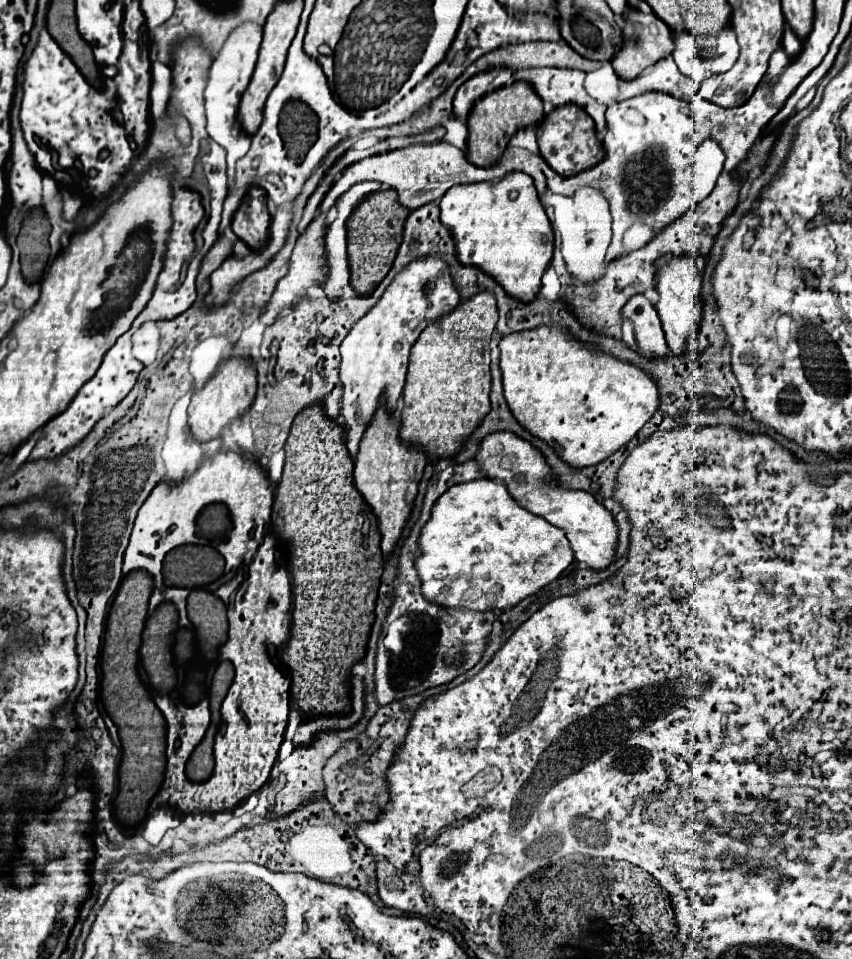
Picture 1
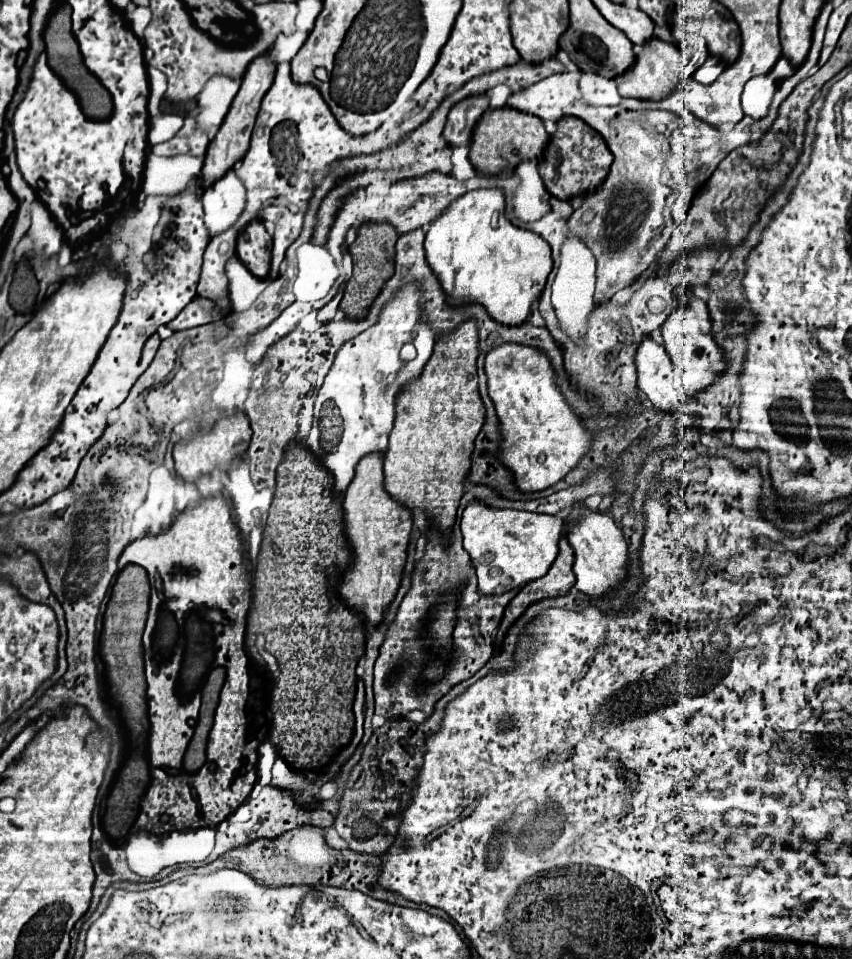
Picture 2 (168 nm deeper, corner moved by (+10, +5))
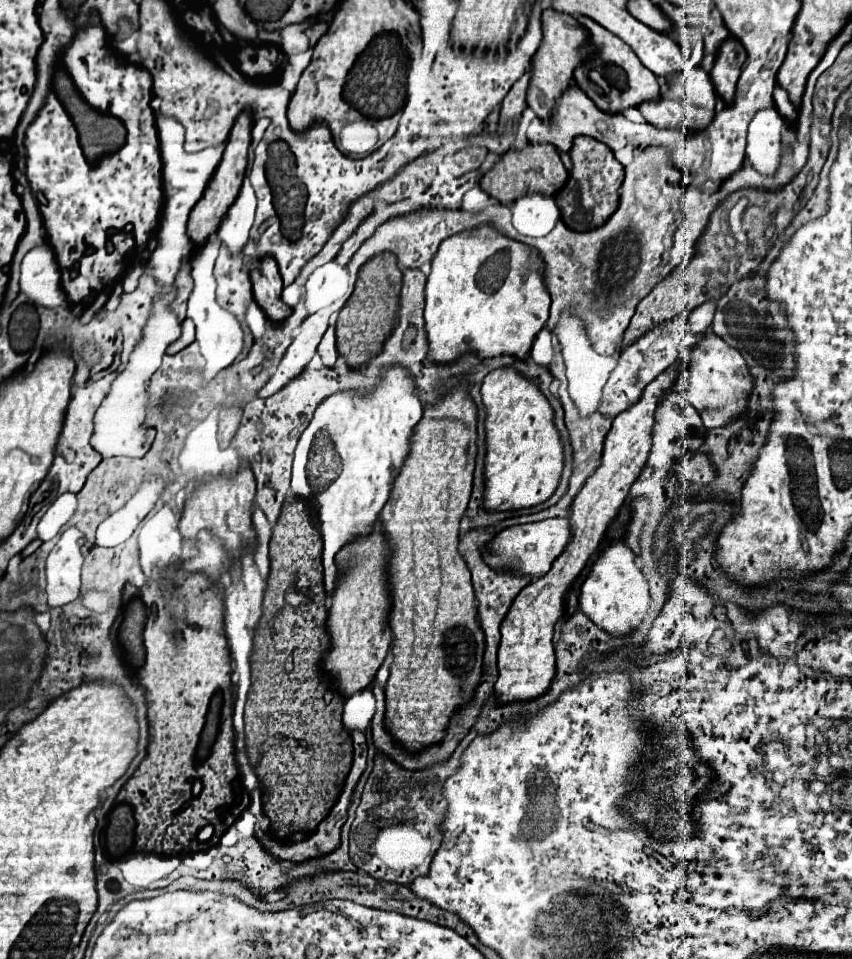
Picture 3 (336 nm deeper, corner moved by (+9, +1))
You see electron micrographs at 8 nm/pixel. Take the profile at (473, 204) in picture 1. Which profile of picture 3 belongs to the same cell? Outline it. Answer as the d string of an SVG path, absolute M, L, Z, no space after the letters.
M493 223L441 241L425 285L429 359L449 363L463 351L477 351L481 357L513 353L523 359L549 317L551 299L541 267L545 263L533 247L503 235Z

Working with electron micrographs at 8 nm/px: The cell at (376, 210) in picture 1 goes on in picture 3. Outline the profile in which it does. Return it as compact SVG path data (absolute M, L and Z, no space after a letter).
M385 251L381 255L375 255L359 269L355 291L337 317L337 351L345 355L345 363L351 363L353 367L363 365L365 361L369 361L369 353L377 353L377 349L381 349L381 341L385 341L385 337L389 337L389 329L393 329L399 291L401 291L401 269L397 267L397 257L393 253Z

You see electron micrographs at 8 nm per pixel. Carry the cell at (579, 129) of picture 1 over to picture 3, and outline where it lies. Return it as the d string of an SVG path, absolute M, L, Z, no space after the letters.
M579 135L573 139L569 157L573 165L569 179L553 199L561 209L561 219L571 229L597 227L601 221L607 221L609 213L613 213L613 209L617 207L617 197L619 197L617 189L621 187L623 181L623 165L615 159L613 151L605 143L587 135Z

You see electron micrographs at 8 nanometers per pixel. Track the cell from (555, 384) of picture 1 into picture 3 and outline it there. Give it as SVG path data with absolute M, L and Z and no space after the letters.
M513 367L493 369L485 375L481 385L481 399L487 409L485 431L487 431L487 455L485 455L485 509L509 511L521 507L533 507L547 501L563 473L563 443L555 427L555 413L547 397L541 393L539 383L521 375Z

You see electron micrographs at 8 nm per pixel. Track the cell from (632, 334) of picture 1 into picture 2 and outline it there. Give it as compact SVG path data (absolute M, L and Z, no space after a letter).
M644 339L636 351L638 389L660 413L684 413L688 397L676 389L672 361L654 339Z

